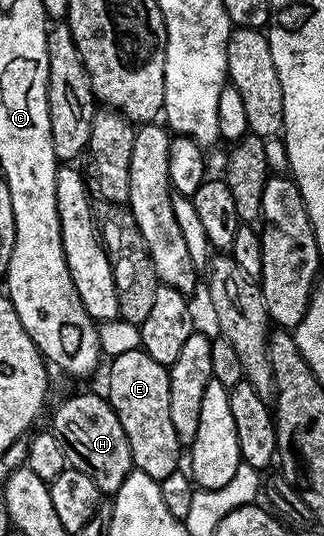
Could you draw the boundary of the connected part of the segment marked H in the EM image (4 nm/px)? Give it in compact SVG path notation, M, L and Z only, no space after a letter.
M72 395L52 415L52 428L50 434L56 440L59 454L64 454L64 459L73 471L86 473L90 481L105 496L115 496L116 490L126 481L126 477L134 468L132 466L132 454L130 453L130 441L126 441L126 429L122 429L122 421L118 421L118 413L114 413L107 398L100 395Z

